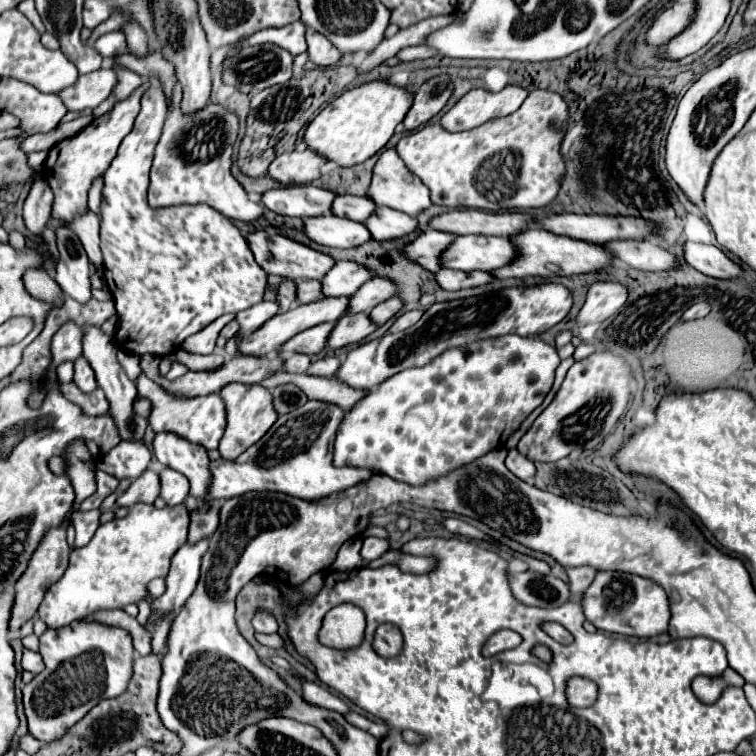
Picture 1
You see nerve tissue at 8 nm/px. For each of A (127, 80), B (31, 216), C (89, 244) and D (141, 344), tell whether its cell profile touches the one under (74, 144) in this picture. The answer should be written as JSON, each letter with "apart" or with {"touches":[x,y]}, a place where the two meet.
{"A":{"touches":[119,100]},"B":{"touches":[50,194]},"C":{"touches":[77,216]},"D":{"touches":[130,131]}}

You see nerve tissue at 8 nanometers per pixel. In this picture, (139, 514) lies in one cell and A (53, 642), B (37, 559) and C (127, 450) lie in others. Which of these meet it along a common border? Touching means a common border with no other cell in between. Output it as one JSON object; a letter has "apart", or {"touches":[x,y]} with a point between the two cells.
{"A":{"touches":[63,625]},"B":{"touches":[54,583]},"C":"apart"}

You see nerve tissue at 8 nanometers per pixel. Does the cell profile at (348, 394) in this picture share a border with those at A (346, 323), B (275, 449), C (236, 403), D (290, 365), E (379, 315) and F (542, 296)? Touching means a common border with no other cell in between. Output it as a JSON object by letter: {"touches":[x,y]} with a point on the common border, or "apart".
{"A":"apart","B":{"touches":[329,403]},"C":{"touches":[264,387]},"D":{"touches":[293,372]},"E":"apart","F":{"touches":[351,384]}}

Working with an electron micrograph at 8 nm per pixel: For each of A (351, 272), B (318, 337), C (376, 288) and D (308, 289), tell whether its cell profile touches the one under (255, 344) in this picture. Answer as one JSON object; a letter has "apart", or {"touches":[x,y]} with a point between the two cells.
{"A":{"touches":[334,297]},"B":{"touches":[302,331]},"C":{"touches":[346,305]},"D":{"touches":[309,302]}}

